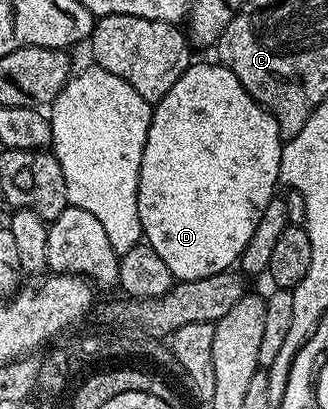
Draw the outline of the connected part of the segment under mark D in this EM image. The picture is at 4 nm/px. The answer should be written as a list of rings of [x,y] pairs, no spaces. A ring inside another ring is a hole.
[[[206,62],[200,63],[199,66],[198,63],[192,64],[186,69],[184,76],[180,76],[180,80],[176,80],[176,84],[172,84],[168,93],[153,107],[138,177],[138,215],[145,241],[149,242],[156,256],[160,256],[164,264],[168,264],[168,268],[179,282],[191,282],[229,271],[244,252],[245,242],[252,240],[252,232],[256,232],[256,224],[260,224],[261,210],[275,201],[274,189],[280,186],[278,173],[284,139],[278,133],[278,121],[246,91],[244,84],[236,80],[229,68],[221,64],[213,65],[209,66]]]

